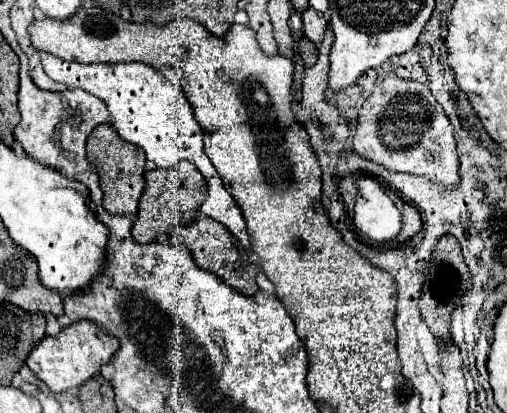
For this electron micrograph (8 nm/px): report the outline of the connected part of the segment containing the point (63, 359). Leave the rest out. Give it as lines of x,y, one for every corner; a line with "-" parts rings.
77,321
69,327
63,327
61,333
57,337
49,337
45,335
41,339
41,343
29,353
27,357
27,365
29,369
47,383
47,387
53,393
61,393
73,387
83,385
89,377
99,373
99,367
109,363
109,359
113,357
113,353
119,349
119,339
115,339
113,335
109,335
107,331
103,331
99,325
95,325
93,321

